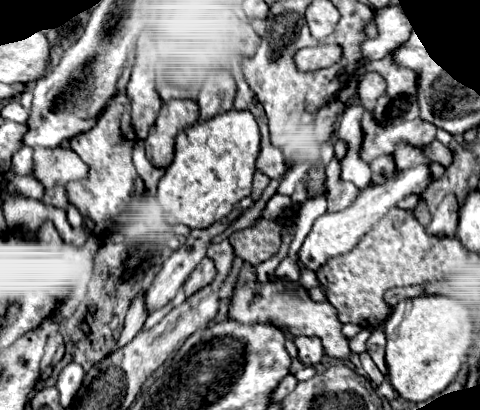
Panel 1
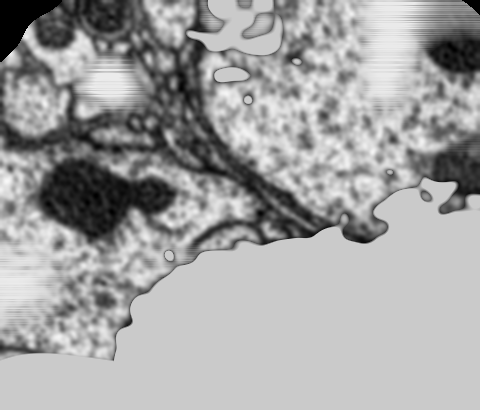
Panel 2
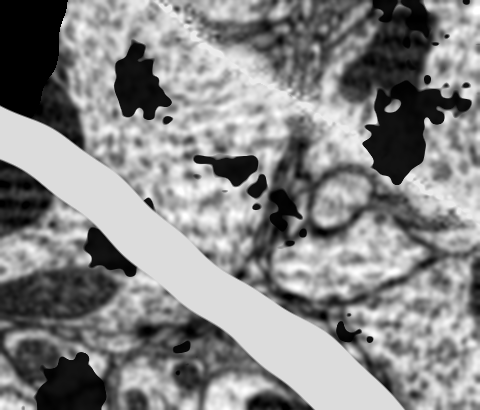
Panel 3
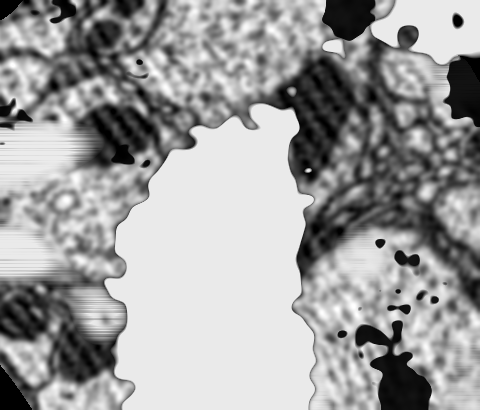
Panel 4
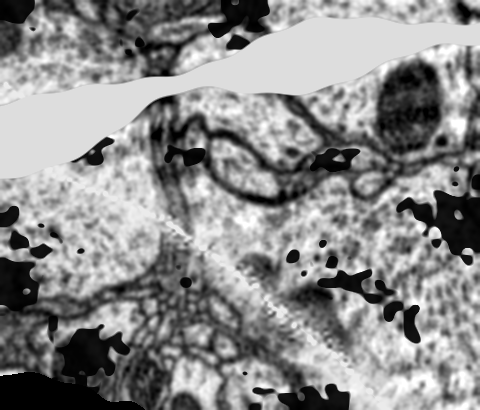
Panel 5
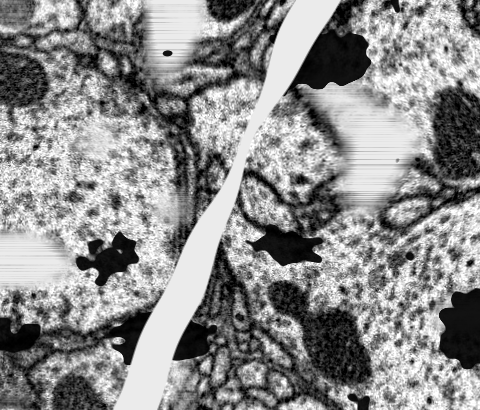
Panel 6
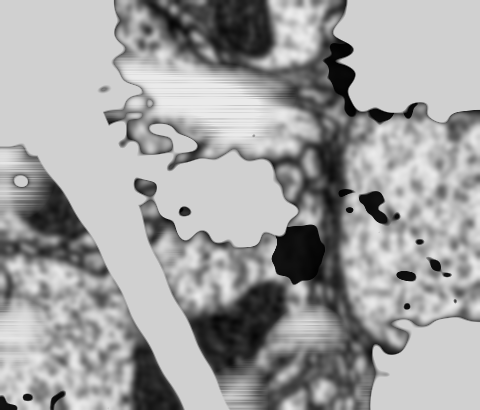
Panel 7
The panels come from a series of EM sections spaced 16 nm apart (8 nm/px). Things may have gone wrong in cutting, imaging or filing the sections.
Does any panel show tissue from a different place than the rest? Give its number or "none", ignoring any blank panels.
1

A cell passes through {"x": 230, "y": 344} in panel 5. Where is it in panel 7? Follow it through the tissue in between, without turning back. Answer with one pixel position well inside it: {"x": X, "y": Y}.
{"x": 292, "y": 405}

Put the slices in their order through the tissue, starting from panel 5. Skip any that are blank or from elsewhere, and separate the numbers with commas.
5, 6, 2, 3, 7, 4

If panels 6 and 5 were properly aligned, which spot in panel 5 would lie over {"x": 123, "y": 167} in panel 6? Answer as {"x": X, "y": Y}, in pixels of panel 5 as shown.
{"x": 112, "y": 164}

